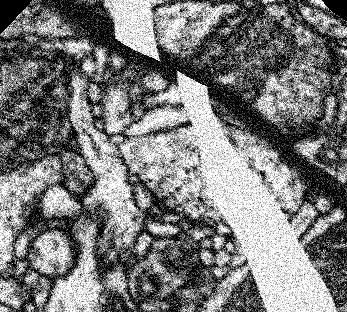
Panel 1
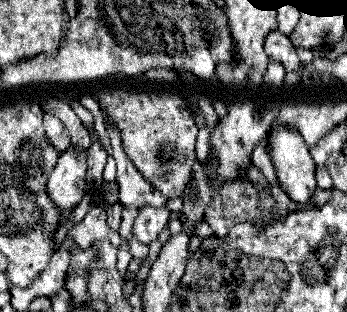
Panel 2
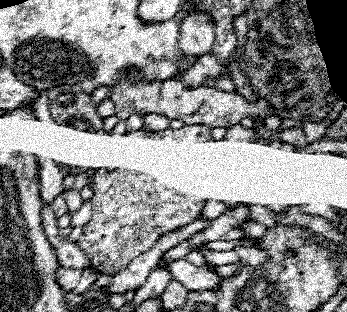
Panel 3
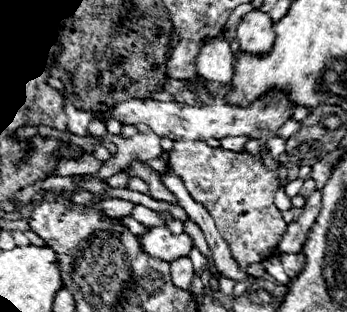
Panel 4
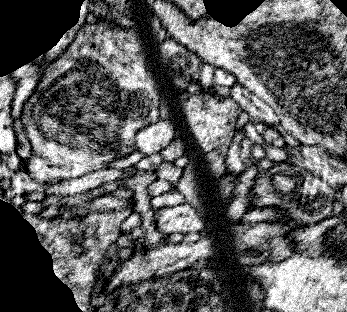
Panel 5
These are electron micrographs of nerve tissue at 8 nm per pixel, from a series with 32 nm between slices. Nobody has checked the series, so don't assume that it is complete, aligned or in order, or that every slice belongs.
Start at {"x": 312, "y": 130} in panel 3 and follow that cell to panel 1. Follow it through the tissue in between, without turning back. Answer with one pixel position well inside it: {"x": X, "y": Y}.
{"x": 78, "y": 49}

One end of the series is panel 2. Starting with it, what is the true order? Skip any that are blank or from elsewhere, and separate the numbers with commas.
2, 5, 1, 4, 3

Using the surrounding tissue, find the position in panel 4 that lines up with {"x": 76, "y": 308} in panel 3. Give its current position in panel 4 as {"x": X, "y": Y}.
{"x": 282, "y": 296}

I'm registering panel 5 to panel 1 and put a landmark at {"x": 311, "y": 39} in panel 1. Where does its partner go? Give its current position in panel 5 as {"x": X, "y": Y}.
{"x": 86, "y": 36}

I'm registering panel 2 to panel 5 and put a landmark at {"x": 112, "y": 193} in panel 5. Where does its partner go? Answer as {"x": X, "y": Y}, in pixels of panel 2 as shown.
{"x": 87, "y": 254}

